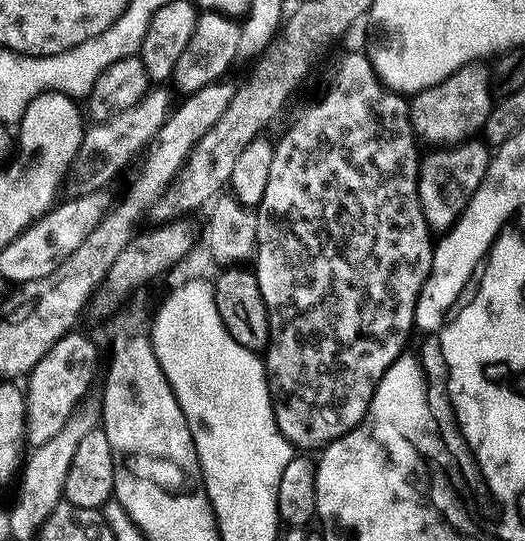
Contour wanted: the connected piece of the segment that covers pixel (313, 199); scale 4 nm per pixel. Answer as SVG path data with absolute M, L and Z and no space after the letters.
M365 53L344 55L339 60L338 67L335 68L334 75L331 76L330 83L322 94L322 99L304 107L295 116L294 123L283 132L282 139L277 139L272 156L272 169L268 171L268 188L264 188L262 203L256 207L258 244L252 269L258 275L260 292L268 308L270 342L264 351L264 365L266 383L270 385L270 401L274 403L274 419L282 435L299 451L321 451L328 443L335 442L337 438L359 426L362 417L372 404L372 396L384 372L388 372L390 365L402 357L407 349L406 341L410 338L410 330L415 329L414 313L418 293L430 275L435 247L432 238L430 242L432 237L430 225L424 220L424 212L420 208L418 146L420 147L420 142L412 128L409 101L397 90L392 90L382 83Z

